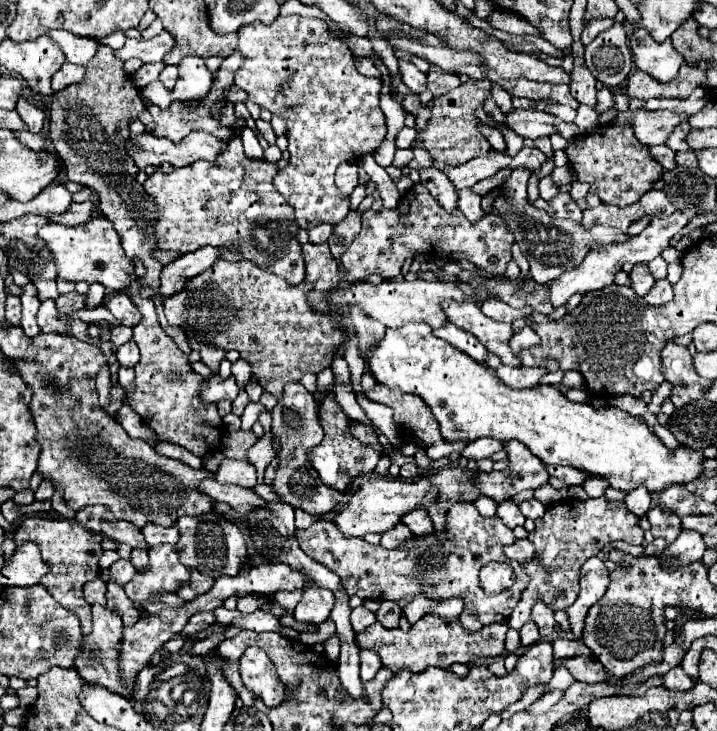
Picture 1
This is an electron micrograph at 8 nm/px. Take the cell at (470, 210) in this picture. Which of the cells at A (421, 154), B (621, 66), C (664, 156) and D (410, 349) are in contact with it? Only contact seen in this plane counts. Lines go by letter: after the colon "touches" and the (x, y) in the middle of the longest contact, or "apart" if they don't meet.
A: apart
B: apart
C: apart
D: apart

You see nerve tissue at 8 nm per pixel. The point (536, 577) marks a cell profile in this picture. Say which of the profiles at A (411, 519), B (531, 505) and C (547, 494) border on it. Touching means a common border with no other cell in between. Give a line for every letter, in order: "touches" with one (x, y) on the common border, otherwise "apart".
A: apart
B: touches (542, 516)
C: touches (557, 502)

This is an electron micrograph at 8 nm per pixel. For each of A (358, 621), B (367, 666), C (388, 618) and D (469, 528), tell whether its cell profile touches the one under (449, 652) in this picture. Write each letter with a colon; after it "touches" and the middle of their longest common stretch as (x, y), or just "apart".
A: touches (366, 627)
B: touches (376, 653)
C: touches (384, 626)
D: touches (495, 622)

